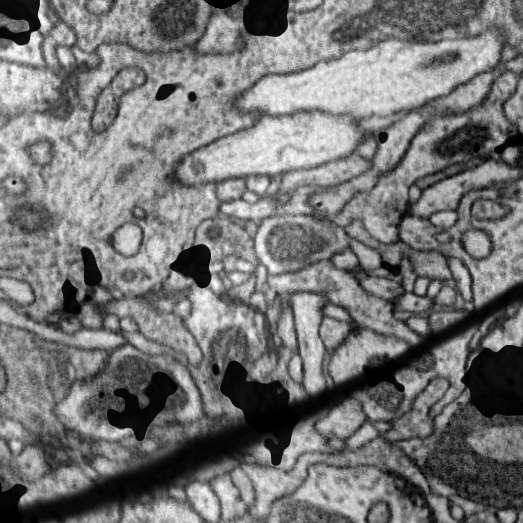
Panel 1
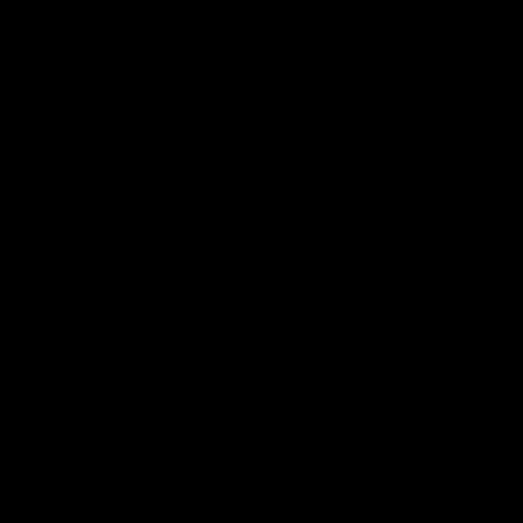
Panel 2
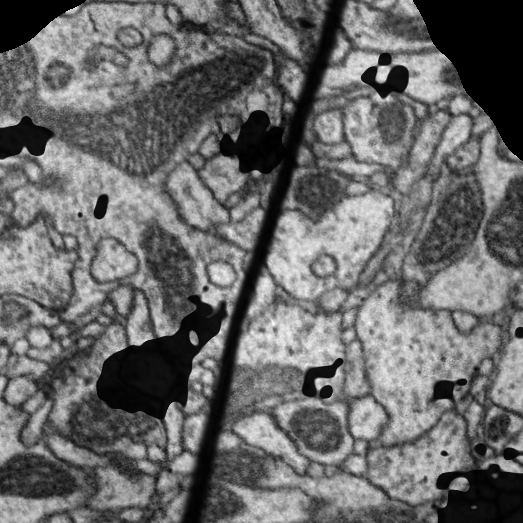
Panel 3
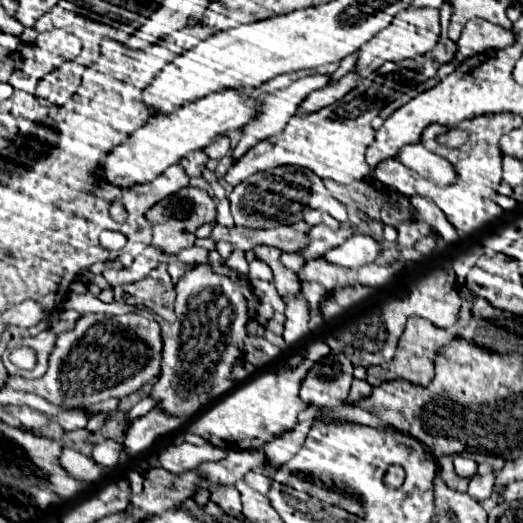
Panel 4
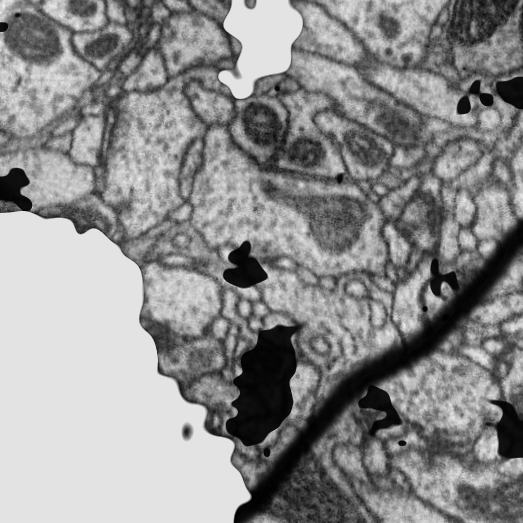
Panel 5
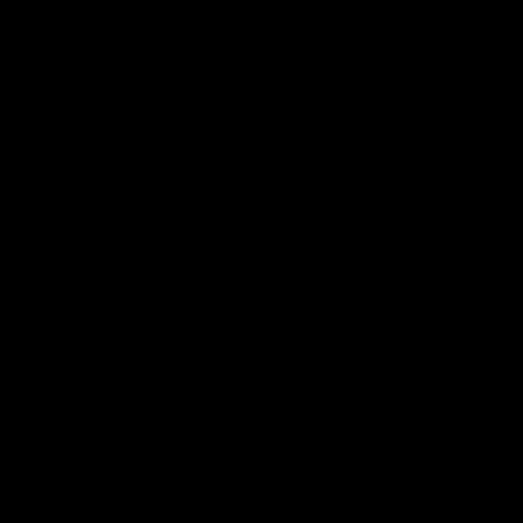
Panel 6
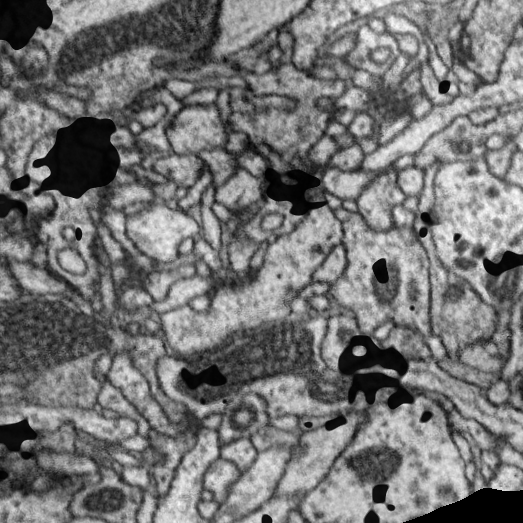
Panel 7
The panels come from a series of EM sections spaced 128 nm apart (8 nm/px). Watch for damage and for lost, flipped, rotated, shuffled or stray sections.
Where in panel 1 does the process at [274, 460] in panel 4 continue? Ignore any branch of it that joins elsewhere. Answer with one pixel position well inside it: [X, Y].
[367, 432]

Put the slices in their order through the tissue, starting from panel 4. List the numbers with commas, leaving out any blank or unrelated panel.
4, 1, 7, 5, 3

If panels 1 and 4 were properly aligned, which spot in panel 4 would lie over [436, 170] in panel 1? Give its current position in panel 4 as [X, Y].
[393, 104]

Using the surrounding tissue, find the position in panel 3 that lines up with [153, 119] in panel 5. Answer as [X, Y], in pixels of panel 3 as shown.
[426, 384]

